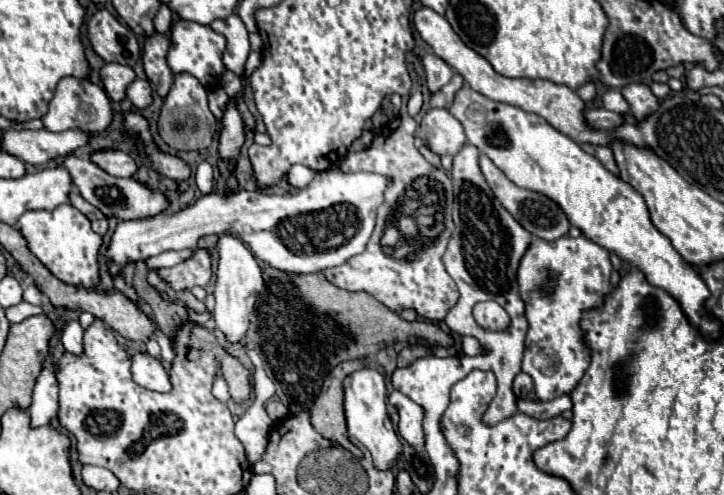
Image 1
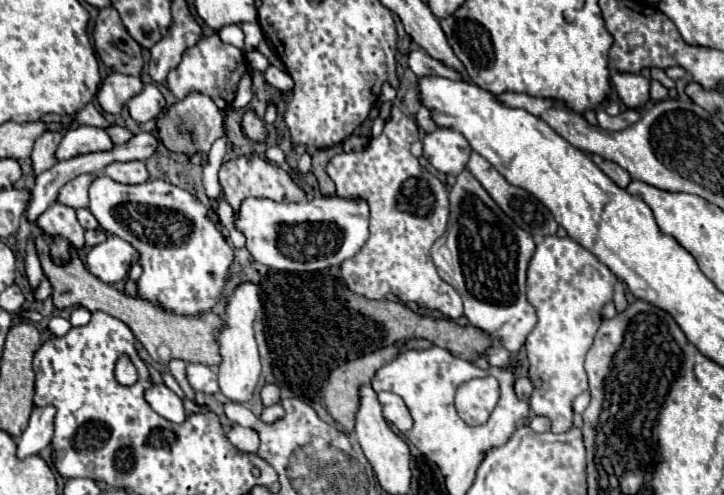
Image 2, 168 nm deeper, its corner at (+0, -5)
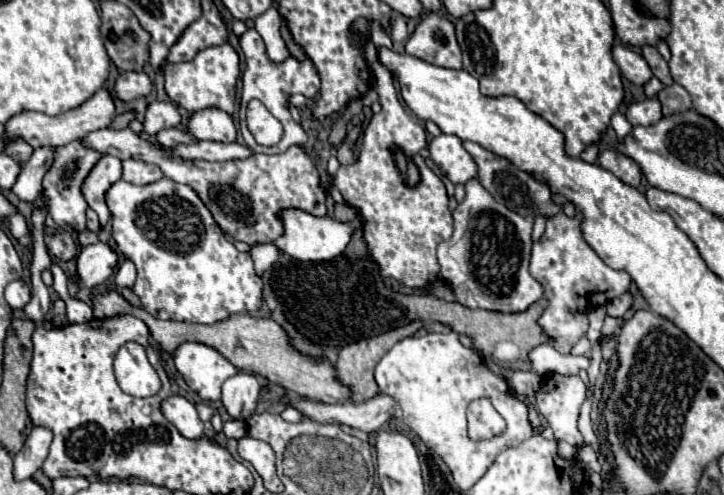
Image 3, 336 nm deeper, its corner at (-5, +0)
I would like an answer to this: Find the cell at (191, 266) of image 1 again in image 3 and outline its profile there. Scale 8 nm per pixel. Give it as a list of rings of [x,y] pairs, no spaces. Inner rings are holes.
[[[166,177],[142,187],[120,179],[106,193],[106,201],[112,213],[112,237],[116,241],[116,249],[136,265],[138,277],[132,289],[150,315],[156,319],[174,319],[186,323],[216,323],[236,313],[252,313],[260,309],[262,279],[254,271],[252,257],[240,253],[222,233],[206,205],[198,199],[198,195],[194,195],[194,189],[186,185],[182,187]]]

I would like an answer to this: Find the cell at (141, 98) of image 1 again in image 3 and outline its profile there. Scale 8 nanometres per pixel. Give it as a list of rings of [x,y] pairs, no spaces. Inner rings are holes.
[[[154,101],[148,105],[146,111],[146,121],[144,121],[144,131],[154,137],[158,131],[162,129],[170,129],[170,127],[178,127],[182,121],[178,109],[172,103],[162,103],[162,101]]]

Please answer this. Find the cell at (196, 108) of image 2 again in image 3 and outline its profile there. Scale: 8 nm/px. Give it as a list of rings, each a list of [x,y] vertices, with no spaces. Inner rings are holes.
[[[216,107],[192,113],[188,121],[188,131],[200,141],[220,141],[220,143],[236,141],[236,127],[232,117],[224,111],[218,111]]]

